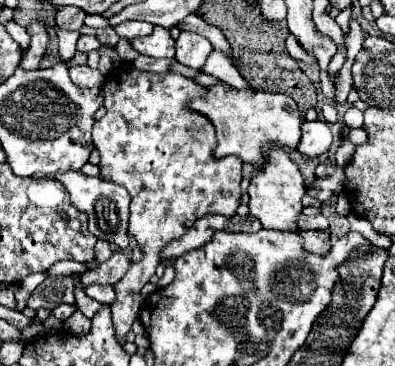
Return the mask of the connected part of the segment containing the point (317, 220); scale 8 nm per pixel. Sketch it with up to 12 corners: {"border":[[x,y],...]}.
{"border":[[319,213],[315,217],[299,215],[299,227],[329,229],[329,221]]}

